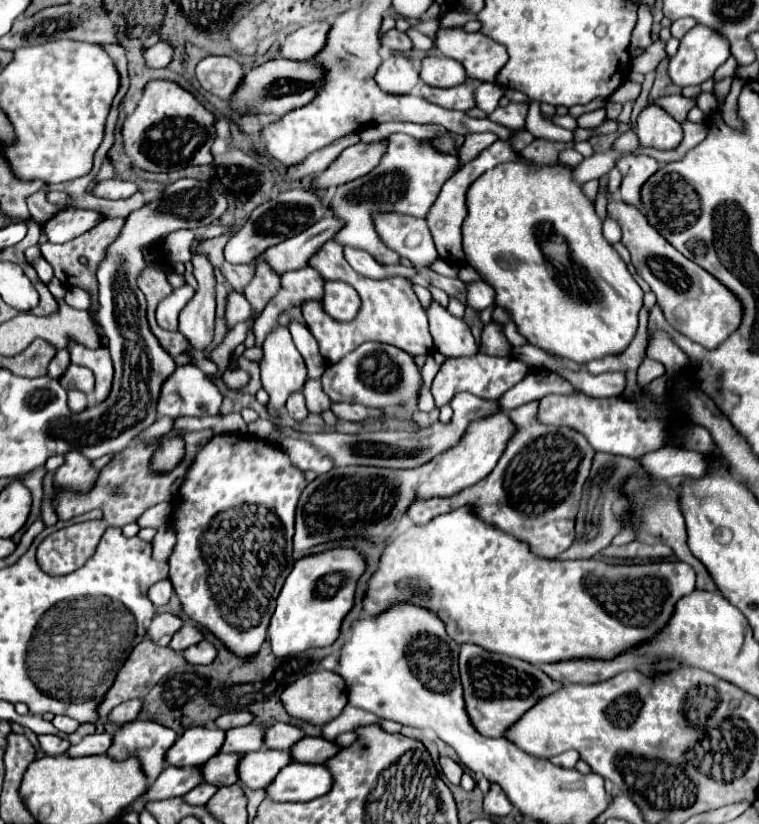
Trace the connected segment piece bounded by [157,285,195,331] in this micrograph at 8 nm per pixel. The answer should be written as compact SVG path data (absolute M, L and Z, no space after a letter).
M183 285L183 287L175 289L169 297L165 297L157 307L159 327L167 329L167 331L177 331L177 317L181 313L181 309L191 301L193 295L195 295L195 289L191 285Z

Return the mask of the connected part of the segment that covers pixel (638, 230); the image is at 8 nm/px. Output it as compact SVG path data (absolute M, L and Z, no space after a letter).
M609 195L607 211L609 211L611 217L615 217L619 221L621 231L623 231L623 239L621 241L631 251L631 263L637 267L637 273L651 285L653 293L657 295L657 303L663 305L663 313L665 313L667 321L671 323L671 327L677 329L679 333L683 333L685 337L693 339L695 343L703 345L705 349L717 349L739 327L739 321L743 317L743 307L739 305L739 299L735 295L731 295L729 289L723 283L719 283L713 275L709 275L697 263L693 263L685 255L681 255L663 235L659 235L647 223L645 215L641 215L633 205L623 205L623 201L615 201Z

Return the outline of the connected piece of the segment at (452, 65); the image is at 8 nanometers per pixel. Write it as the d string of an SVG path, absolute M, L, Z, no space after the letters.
M433 55L423 59L423 69L421 69L421 79L431 85L431 87L457 87L467 81L465 67L457 63L455 59L447 59L443 55Z

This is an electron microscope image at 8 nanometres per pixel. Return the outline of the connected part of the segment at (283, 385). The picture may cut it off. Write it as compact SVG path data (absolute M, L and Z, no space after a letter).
M277 325L267 335L267 339L263 343L263 351L265 351L265 355L263 355L263 361L261 361L261 381L263 381L263 389L269 393L267 411L269 411L271 417L279 417L285 409L289 395L303 389L303 385L307 381L307 369L305 369L305 361L303 361L301 353L297 351L287 327Z

